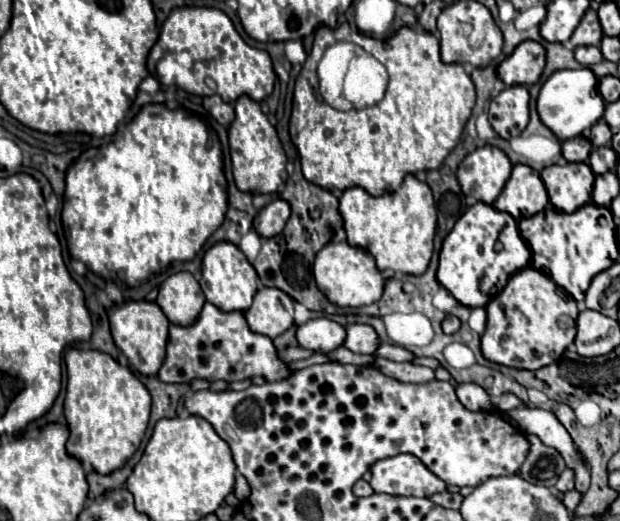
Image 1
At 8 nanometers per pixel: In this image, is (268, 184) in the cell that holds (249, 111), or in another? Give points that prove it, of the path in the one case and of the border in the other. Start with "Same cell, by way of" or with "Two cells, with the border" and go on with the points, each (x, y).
Same cell, by way of (269, 130), (275, 168)

